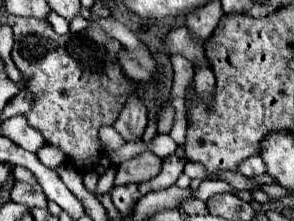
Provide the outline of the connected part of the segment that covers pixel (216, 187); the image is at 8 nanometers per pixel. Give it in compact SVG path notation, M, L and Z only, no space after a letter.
M206 179L200 183L198 189L194 189L194 197L200 201L206 201L208 197L212 197L216 193L232 193L232 185L218 181L218 179Z

